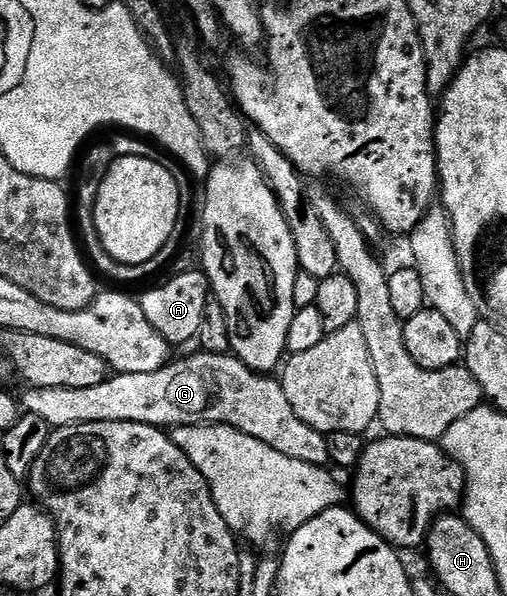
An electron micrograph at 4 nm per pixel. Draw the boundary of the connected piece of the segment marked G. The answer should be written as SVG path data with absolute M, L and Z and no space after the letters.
M195 351L192 357L172 360L163 369L149 371L149 375L115 373L97 387L28 388L26 392L21 397L22 408L45 419L52 427L102 421L132 421L160 427L228 425L245 435L253 435L253 439L261 439L265 447L281 451L289 459L324 467L331 465L326 436L309 427L293 411L282 380L253 371L234 355Z

